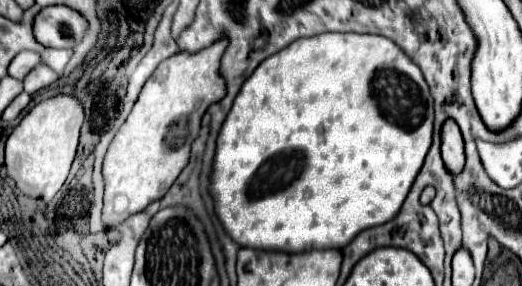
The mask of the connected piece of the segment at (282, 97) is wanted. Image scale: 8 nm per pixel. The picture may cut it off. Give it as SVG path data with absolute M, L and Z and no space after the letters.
M338 32L298 38L252 72L222 124L208 186L214 212L240 248L340 250L358 232L398 214L432 144L432 126L428 84L420 68L392 40Z

